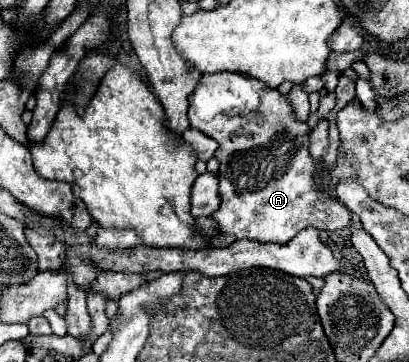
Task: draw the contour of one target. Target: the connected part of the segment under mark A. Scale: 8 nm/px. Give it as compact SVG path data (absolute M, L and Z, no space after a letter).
M206 73L190 95L188 119L192 129L202 131L218 143L214 157L220 163L218 179L222 203L210 217L218 223L220 233L234 235L236 239L284 245L306 227L314 227L318 231L338 231L350 223L350 211L338 199L316 187L316 163L308 153L310 127L308 123L296 119L294 107L278 89L242 73Z

